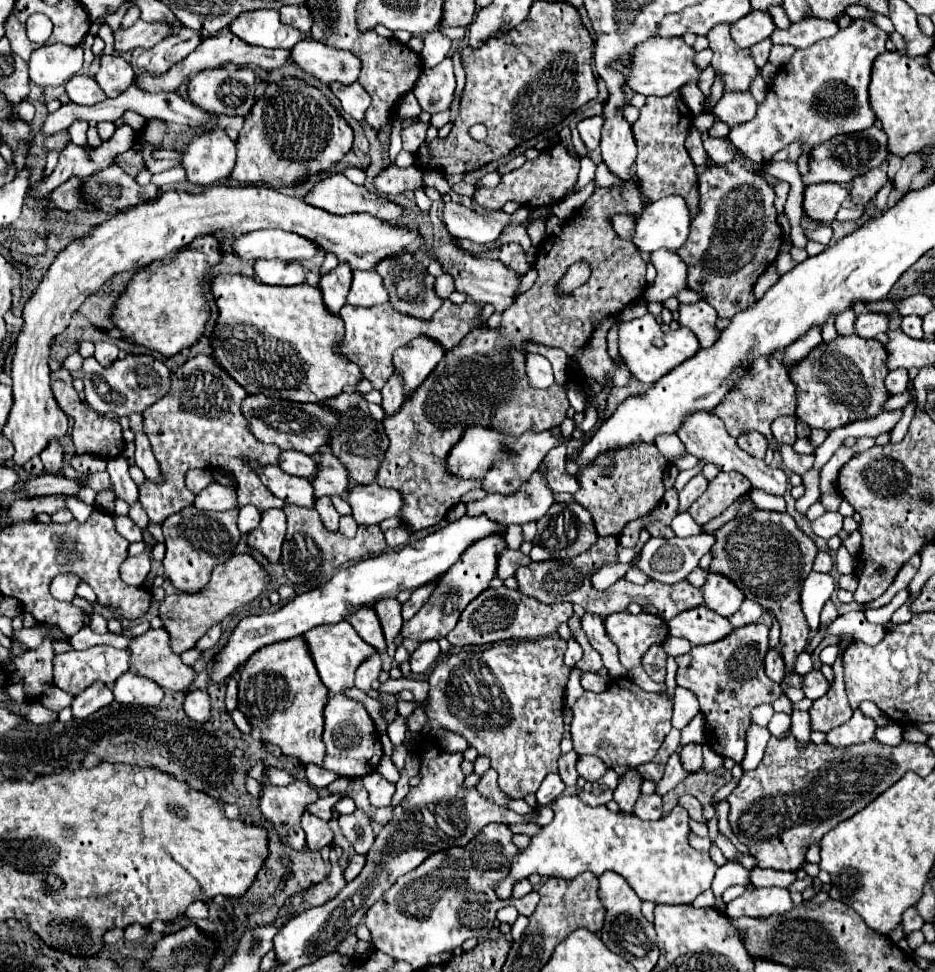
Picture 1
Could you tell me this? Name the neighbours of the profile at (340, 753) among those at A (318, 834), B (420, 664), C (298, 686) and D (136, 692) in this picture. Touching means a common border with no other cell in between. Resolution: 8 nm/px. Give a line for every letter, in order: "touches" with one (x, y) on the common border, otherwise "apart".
A: apart
B: apart
C: touches (322, 730)
D: apart

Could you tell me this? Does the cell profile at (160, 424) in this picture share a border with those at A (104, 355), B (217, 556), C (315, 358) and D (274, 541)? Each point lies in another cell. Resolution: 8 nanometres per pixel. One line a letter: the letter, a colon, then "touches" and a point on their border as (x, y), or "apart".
A: apart
B: touches (176, 512)
C: touches (228, 374)
D: touches (272, 508)

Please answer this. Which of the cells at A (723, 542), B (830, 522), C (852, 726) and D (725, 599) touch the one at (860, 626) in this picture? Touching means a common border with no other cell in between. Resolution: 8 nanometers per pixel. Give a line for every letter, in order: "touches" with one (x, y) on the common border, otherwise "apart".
A: touches (807, 641)
B: apart
C: apart
D: apart

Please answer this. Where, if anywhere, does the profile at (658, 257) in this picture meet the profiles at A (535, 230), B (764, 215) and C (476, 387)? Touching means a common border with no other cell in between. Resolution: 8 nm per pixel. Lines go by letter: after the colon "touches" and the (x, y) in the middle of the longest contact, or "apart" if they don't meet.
A: apart
B: touches (686, 268)
C: touches (644, 291)

